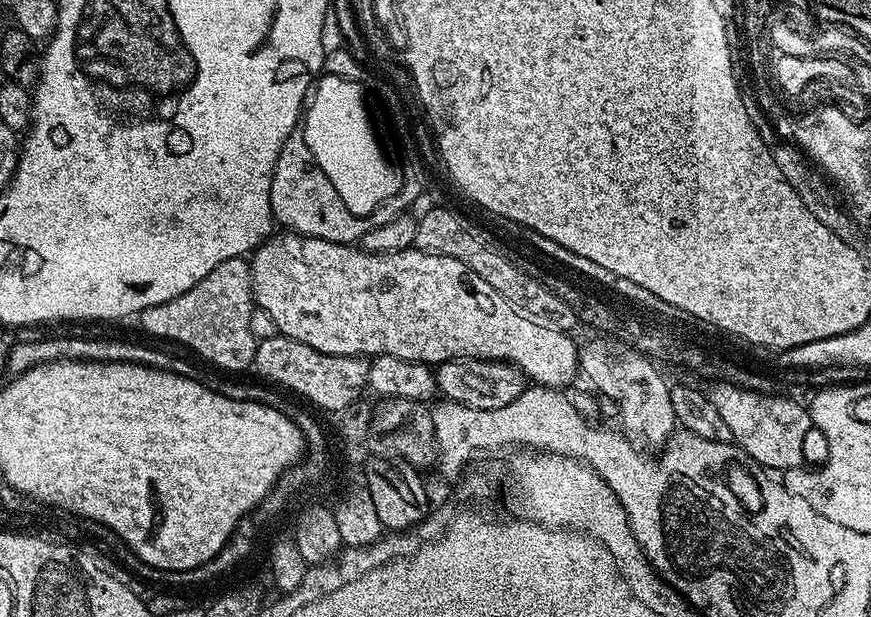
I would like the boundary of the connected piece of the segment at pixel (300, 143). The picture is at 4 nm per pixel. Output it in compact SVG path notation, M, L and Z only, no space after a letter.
M300 134L288 136L278 154L270 186L270 206L272 219L281 229L297 232L300 236L313 236L350 245L355 245L372 227L382 226L396 216L396 208L392 208L392 212L384 208L384 212L375 212L371 217L344 212L342 198L331 185L330 178L316 164L303 135Z

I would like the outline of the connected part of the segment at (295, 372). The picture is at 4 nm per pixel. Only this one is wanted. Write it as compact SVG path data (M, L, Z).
M271 334L259 341L256 346L255 371L260 371L268 381L281 389L289 388L300 396L305 396L312 404L325 408L328 412L339 414L355 403L367 387L369 366L371 361L367 357L335 356L322 354L306 342L298 342L289 336Z

